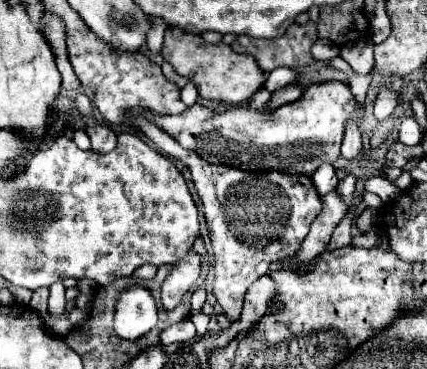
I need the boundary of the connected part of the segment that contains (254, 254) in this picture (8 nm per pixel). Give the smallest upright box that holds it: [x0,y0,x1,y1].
[128,121,322,321]

